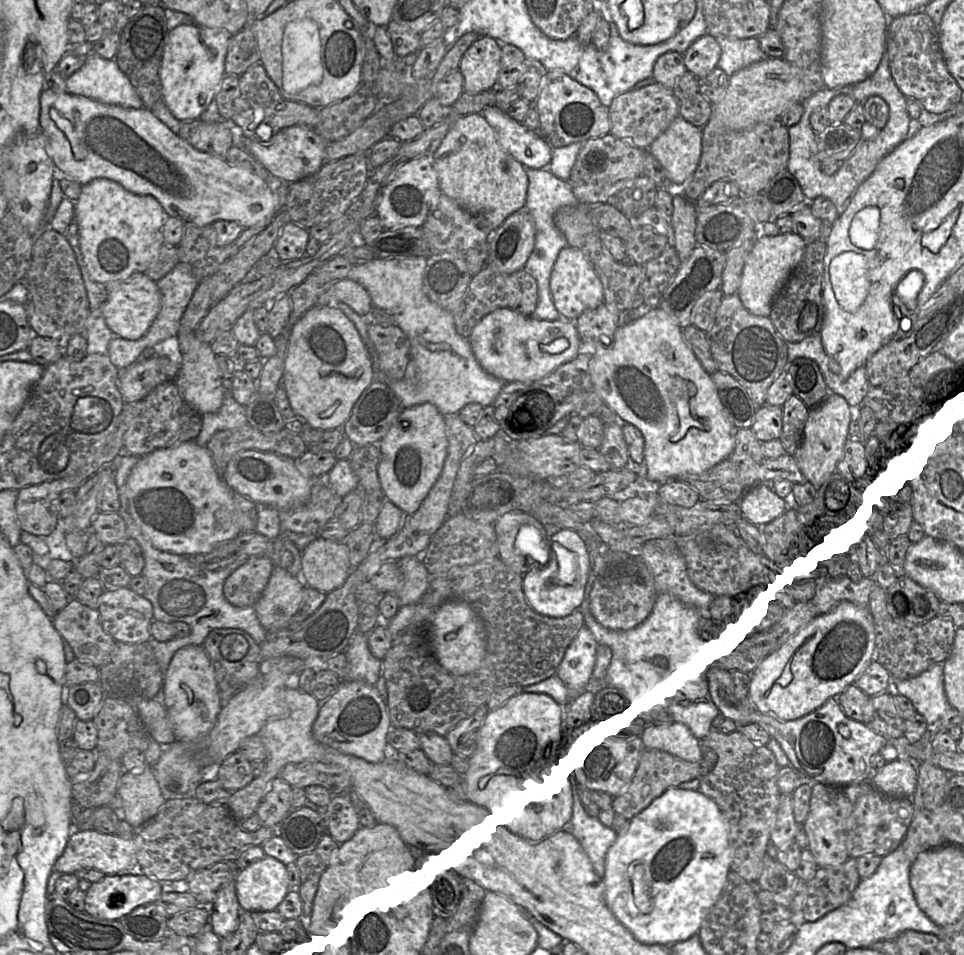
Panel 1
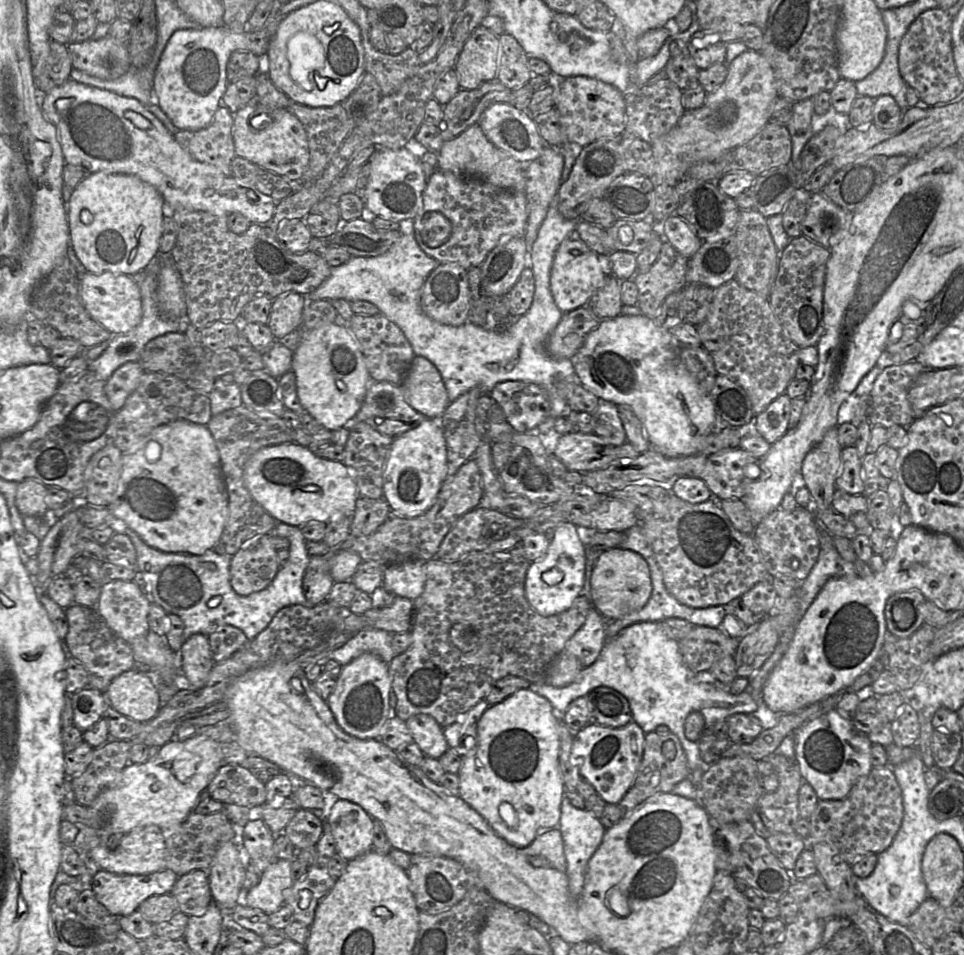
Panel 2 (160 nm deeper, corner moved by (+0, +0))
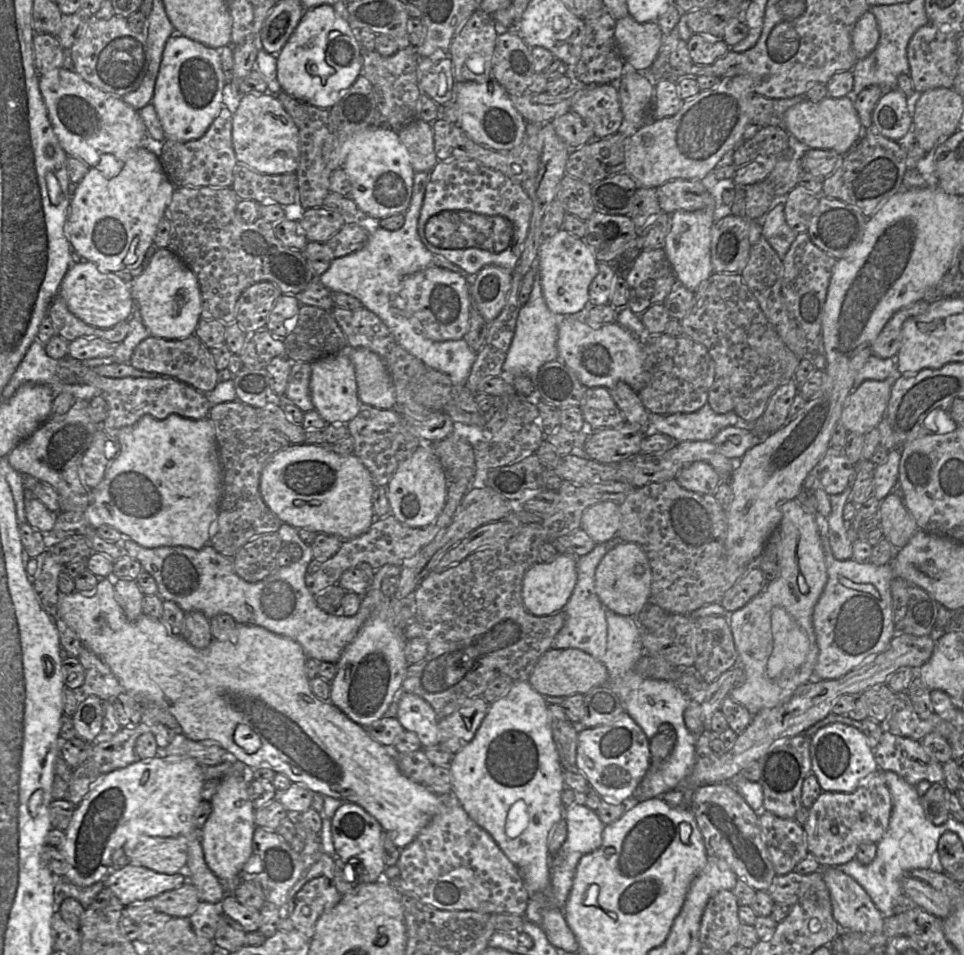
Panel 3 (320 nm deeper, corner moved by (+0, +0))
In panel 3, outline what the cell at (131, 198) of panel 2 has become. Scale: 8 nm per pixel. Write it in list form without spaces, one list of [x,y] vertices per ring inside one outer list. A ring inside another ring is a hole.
[[[145,147],[128,153],[125,156],[125,162],[122,162],[124,166],[120,173],[110,179],[105,178],[96,167],[88,169],[71,197],[69,214],[65,224],[65,234],[73,252],[81,260],[95,263],[100,270],[113,273],[131,271],[143,263],[147,250],[154,244],[159,222],[168,214],[168,206],[176,188],[165,173],[159,156]],[[135,237],[139,238],[135,251],[137,260],[127,263],[126,255]]]

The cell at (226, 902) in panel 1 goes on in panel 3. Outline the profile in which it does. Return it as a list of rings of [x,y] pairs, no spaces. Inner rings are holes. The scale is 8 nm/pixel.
[[[241,761],[234,762],[230,772],[220,780],[210,803],[212,811],[200,830],[201,846],[210,870],[224,884],[235,882],[252,855],[255,828],[255,809],[249,796],[253,769]]]

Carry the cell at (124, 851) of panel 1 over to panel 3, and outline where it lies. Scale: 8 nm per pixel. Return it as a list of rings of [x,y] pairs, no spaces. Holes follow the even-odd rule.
[[[183,836],[142,838],[128,857],[130,863],[158,873],[179,873],[187,864],[188,841]]]

